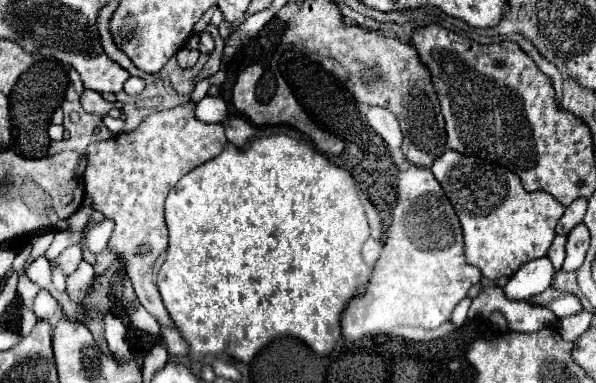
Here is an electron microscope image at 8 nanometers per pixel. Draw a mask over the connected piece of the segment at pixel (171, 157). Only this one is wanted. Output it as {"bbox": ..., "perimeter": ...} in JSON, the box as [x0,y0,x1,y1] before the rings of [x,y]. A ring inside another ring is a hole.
{"bbox":[84,101,226,327],"perimeter":[[[186,101],[184,105],[178,105],[172,109],[154,111],[138,125],[136,131],[122,131],[122,133],[112,135],[110,139],[96,141],[88,147],[88,153],[86,153],[86,157],[88,157],[88,165],[84,171],[86,195],[92,199],[94,209],[100,211],[106,219],[112,219],[116,225],[112,231],[112,237],[108,241],[108,249],[124,263],[124,269],[134,285],[134,291],[136,291],[142,307],[148,313],[152,313],[160,325],[168,325],[168,327],[172,327],[174,323],[172,323],[172,319],[162,303],[158,285],[152,277],[152,267],[154,267],[156,259],[160,257],[160,253],[164,253],[168,249],[168,229],[166,229],[166,221],[164,221],[164,199],[166,199],[168,191],[180,181],[180,177],[184,177],[186,173],[190,173],[198,165],[220,155],[224,145],[226,145],[224,125],[204,123],[204,121],[196,119],[194,109],[196,109],[196,101]]]}

